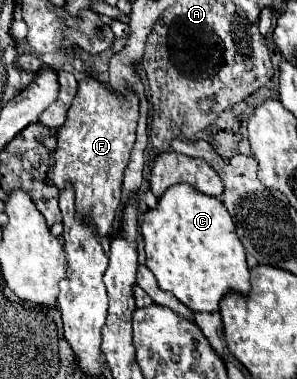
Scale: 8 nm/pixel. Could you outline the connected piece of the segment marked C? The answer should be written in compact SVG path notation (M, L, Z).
M181 183L181 185L169 187L161 195L157 207L149 209L143 215L141 235L143 235L143 241L145 241L145 253L147 253L145 265L157 277L159 287L163 291L173 293L193 313L197 313L197 311L215 313L217 305L219 305L219 301L223 299L225 293L229 293L229 291L249 293L251 291L249 267L247 267L247 261L245 261L245 249L241 247L241 241L235 235L231 215L225 211L225 205L219 199L215 199L211 195L203 195L193 185L189 187L189 183Z

